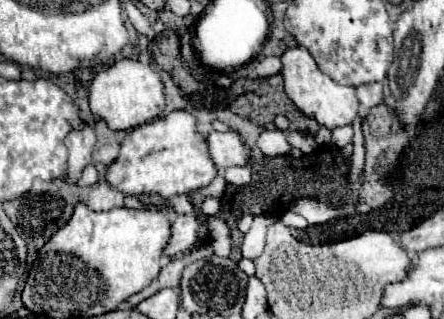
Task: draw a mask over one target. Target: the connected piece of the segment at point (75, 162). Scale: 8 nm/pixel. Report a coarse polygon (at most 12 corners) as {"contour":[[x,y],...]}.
{"contour":[[91,125],[67,135],[67,177],[75,185],[91,161]]}

